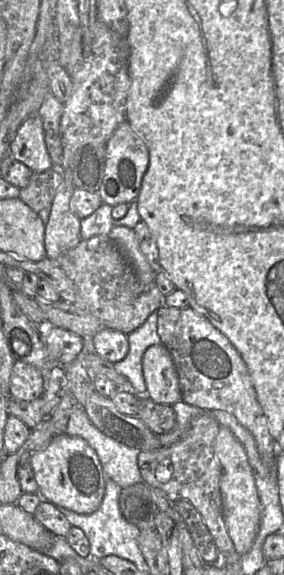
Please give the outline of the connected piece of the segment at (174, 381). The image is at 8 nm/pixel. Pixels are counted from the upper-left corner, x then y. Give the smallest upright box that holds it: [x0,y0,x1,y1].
[142,344,181,405]

